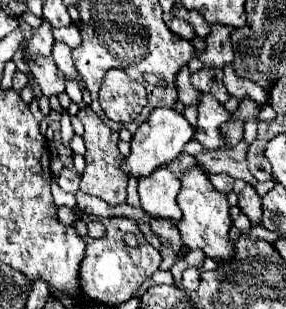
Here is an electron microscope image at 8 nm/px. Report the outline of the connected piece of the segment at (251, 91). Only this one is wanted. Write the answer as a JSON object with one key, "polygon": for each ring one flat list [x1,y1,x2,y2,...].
{"polygon":[[227,64,225,68,225,78,223,78,223,82,225,82,225,88,227,88,227,92,231,94,231,96,235,96,235,98,245,98,245,96,249,96,249,98,253,98,257,104,263,104,265,100,267,100,267,92,259,86,259,84,255,84,253,80,243,80,241,76,235,76,235,68,233,68,233,64]]}

